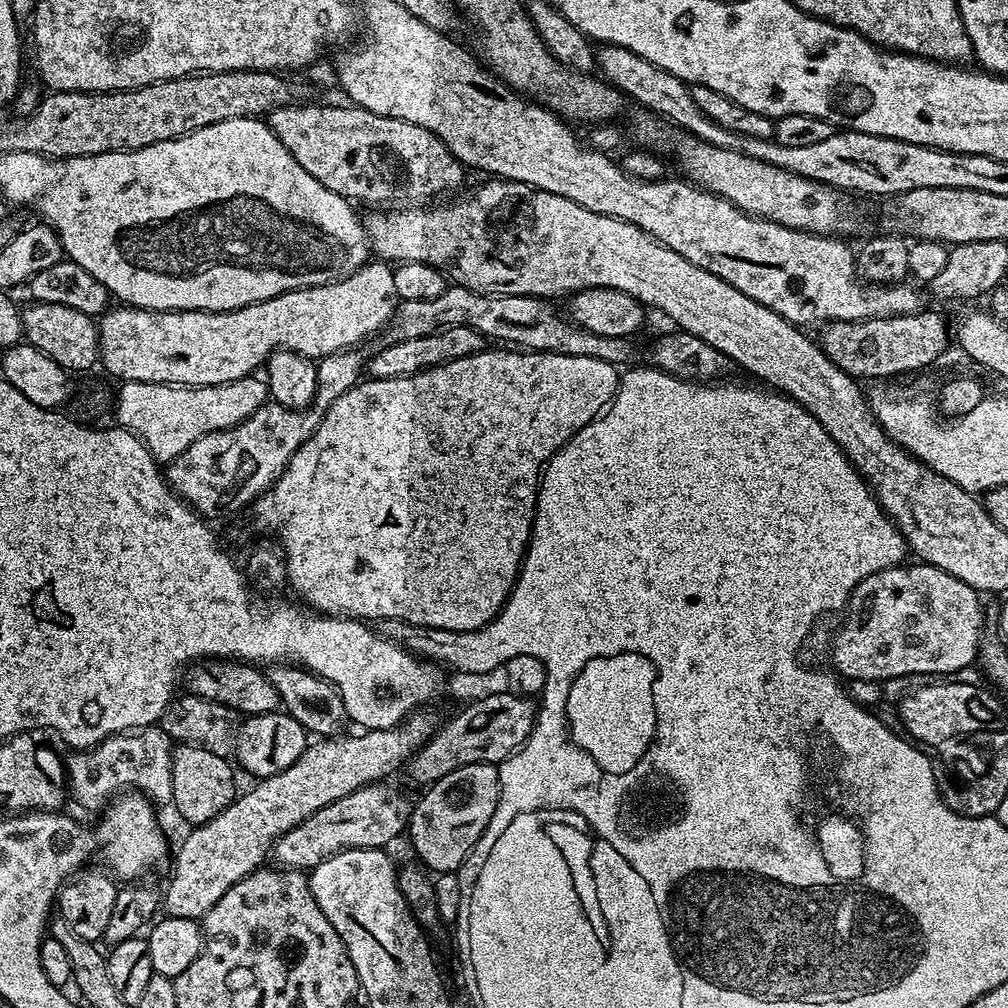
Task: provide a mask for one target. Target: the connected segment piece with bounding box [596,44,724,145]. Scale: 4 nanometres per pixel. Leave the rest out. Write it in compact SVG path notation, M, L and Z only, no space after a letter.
M606 44L599 47L596 53L597 67L602 70L601 77L612 87L619 89L627 99L632 98L644 106L645 111L666 119L679 129L688 131L710 145L721 145L724 136L721 127L702 114L697 103L694 102L691 87L676 75L654 66L652 62L646 61L633 51L626 50L625 47Z

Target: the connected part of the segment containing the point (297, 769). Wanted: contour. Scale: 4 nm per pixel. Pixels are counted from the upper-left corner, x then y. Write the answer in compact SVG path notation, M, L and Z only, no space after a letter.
M417 710L400 724L393 728L374 728L361 731L361 736L345 734L339 738L320 738L309 743L308 749L286 770L273 776L266 776L255 781L256 784L249 792L241 791L232 803L226 805L214 818L204 824L197 824L192 832L180 844L180 849L175 849L176 866L172 874L172 881L168 889L162 892L162 908L167 915L178 918L190 918L199 921L230 890L230 886L237 884L243 876L249 876L269 859L273 845L280 836L294 829L299 823L306 822L310 814L322 810L330 802L342 798L346 794L356 792L368 784L387 781L391 772L396 772L400 767L411 761L412 755L424 745L429 738L438 731L438 722L432 710Z

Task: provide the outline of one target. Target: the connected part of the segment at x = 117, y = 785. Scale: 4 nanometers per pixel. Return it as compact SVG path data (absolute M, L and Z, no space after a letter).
M148 725L139 732L108 736L94 748L79 749L68 755L68 792L71 800L86 810L101 811L114 797L129 790L143 792L159 807L166 808L172 803L174 741L162 727Z

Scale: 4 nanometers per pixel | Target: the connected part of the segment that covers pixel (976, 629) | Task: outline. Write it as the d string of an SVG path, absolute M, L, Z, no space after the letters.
M908 562L903 566L878 570L878 574L862 578L862 582L858 582L852 591L850 611L843 617L844 625L832 644L831 667L848 682L854 679L883 681L908 674L948 675L962 670L977 659L980 651L980 631L984 628L980 600L981 593L954 578L954 574L938 570L938 566Z

